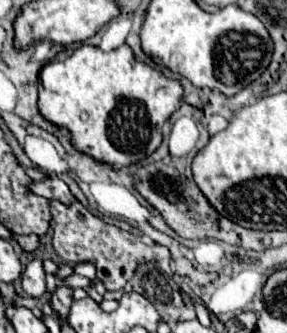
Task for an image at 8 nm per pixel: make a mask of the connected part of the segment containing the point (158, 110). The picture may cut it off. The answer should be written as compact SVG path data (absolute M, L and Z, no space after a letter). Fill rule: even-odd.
M84 44L82 48L76 48L74 54L68 56L64 62L52 62L52 64L48 64L40 76L38 110L54 126L68 130L70 142L78 152L88 154L100 164L108 164L114 170L120 170L124 166L148 158L160 146L162 124L180 106L182 86L178 80L170 80L160 72L156 72L154 68L150 68L148 64L136 60L130 46L126 44L110 52L102 52L96 46Z

